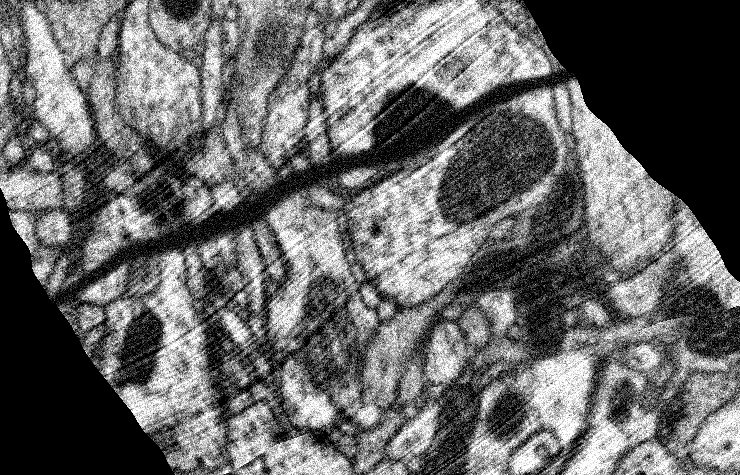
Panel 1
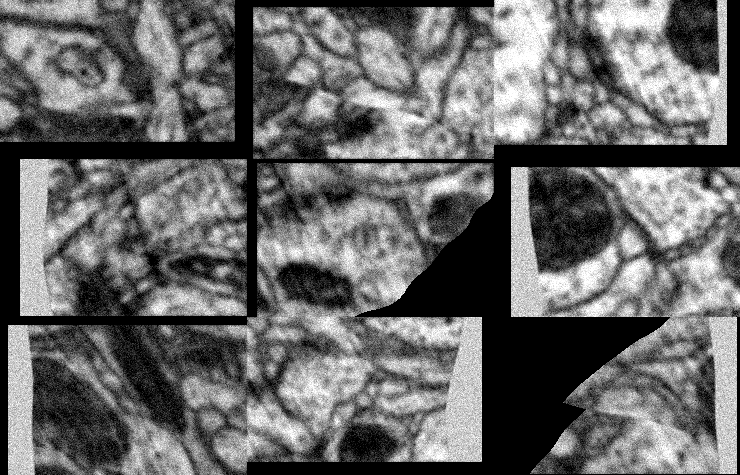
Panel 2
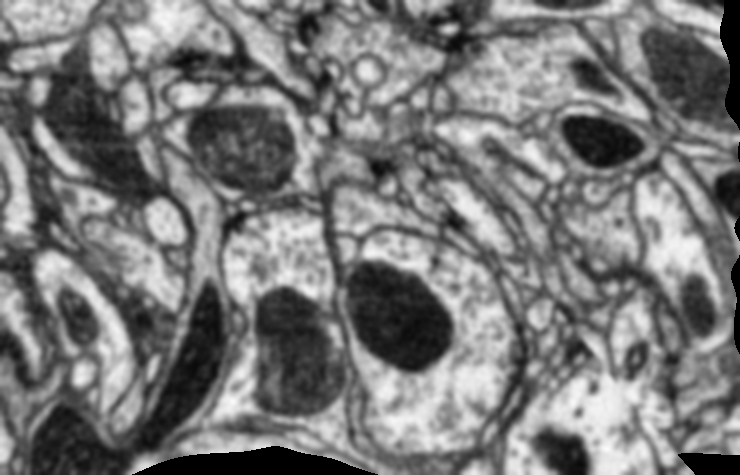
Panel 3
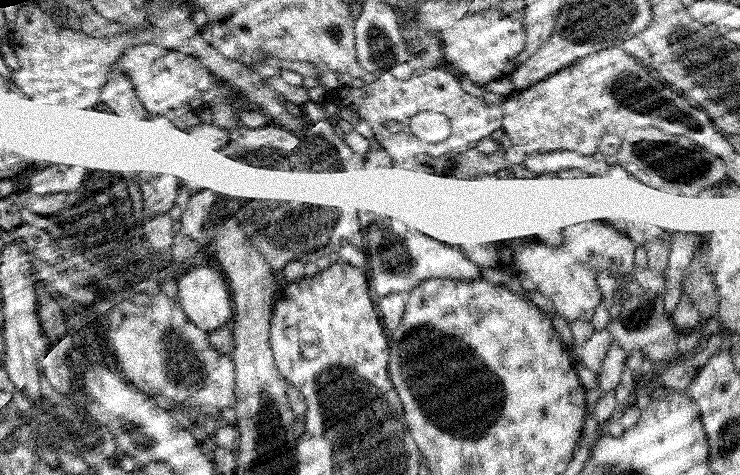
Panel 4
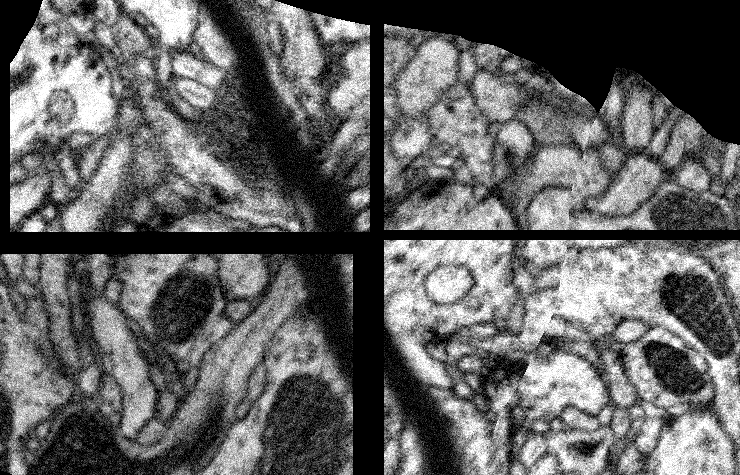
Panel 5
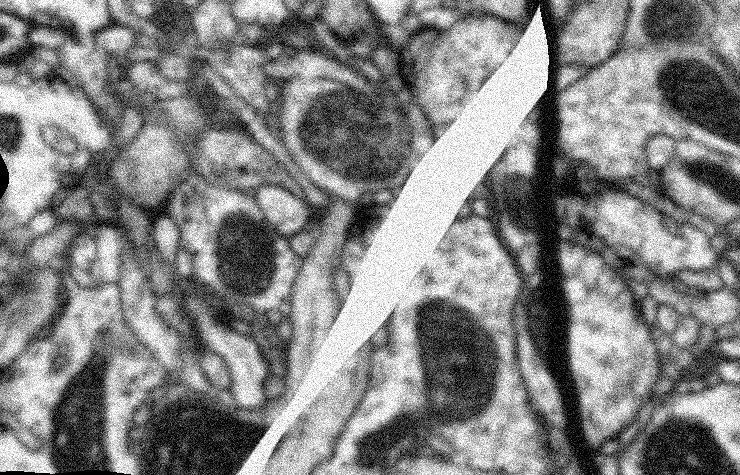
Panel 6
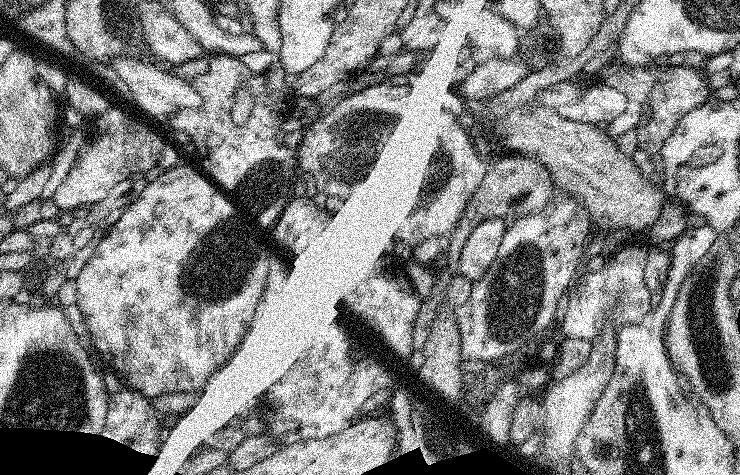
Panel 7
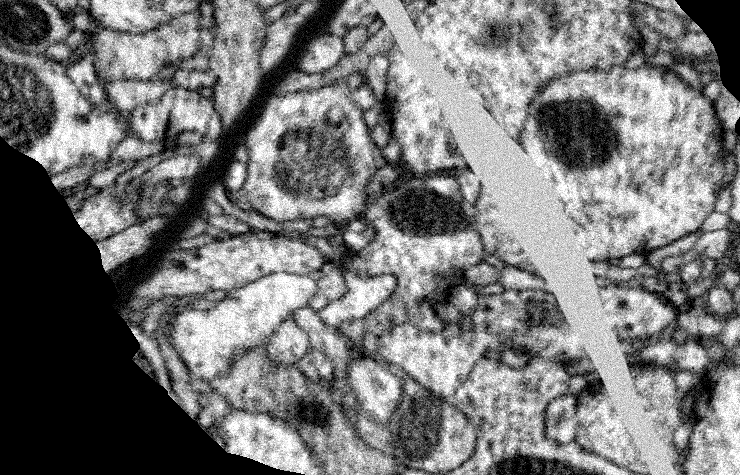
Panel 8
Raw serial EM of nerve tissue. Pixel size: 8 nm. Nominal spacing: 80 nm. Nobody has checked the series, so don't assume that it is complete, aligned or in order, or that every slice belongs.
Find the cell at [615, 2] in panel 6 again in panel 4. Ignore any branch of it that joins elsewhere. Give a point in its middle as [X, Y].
[543, 0]

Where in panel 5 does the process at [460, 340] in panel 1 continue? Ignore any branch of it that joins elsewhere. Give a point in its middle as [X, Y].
[245, 279]

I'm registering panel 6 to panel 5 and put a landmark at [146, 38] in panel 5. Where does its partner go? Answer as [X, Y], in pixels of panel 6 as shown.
[62, 35]

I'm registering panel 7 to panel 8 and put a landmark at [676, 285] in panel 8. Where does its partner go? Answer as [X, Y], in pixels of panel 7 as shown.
[65, 224]

